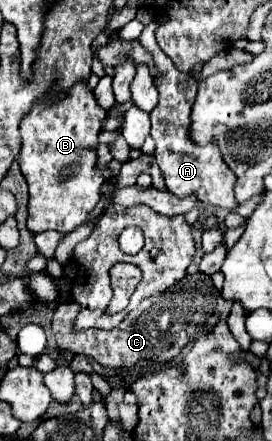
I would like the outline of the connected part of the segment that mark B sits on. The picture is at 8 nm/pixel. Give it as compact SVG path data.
M82 81L82 85L74 85L58 105L46 105L42 101L22 119L22 149L18 163L28 183L30 233L36 235L54 229L66 235L82 225L100 201L98 189L104 177L96 167L96 159L104 117L106 111L98 107L94 93L86 87L86 81Z

